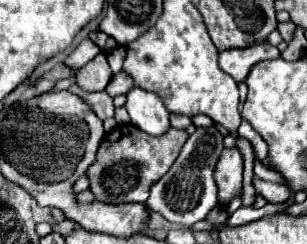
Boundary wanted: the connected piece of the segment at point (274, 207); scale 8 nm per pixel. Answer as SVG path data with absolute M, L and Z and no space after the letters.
M267 203L264 207L260 209L256 209L254 207L244 207L241 206L237 209L231 217L219 228L223 227L223 225L231 225L232 227L241 226L245 223L249 223L251 221L261 219L264 216L271 215L273 213L277 213L279 211L279 206L277 204Z

